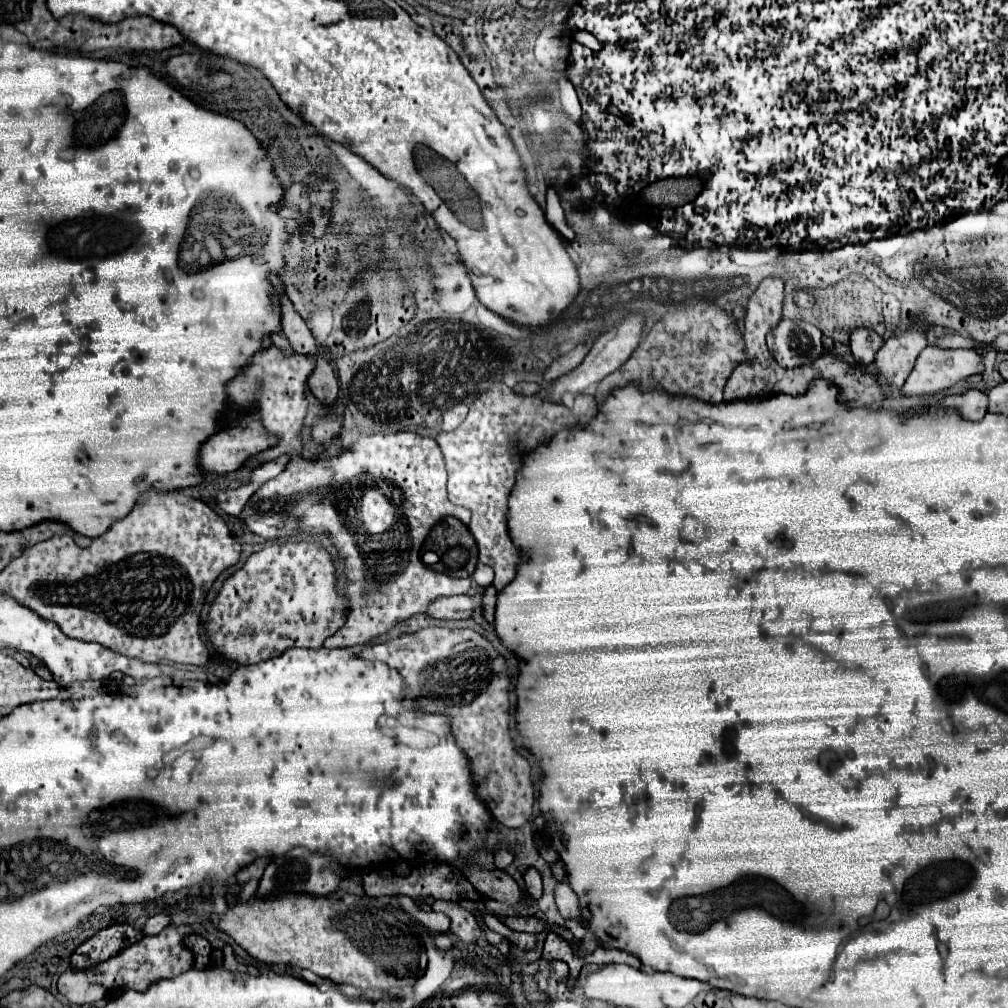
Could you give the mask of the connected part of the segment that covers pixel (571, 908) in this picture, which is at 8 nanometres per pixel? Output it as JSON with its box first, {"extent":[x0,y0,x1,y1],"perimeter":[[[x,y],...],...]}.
{"extent":[556,883,580,919],"perimeter":[[[558,883],[556,889],[556,905],[558,905],[558,911],[564,919],[572,919],[572,917],[580,917],[580,911],[578,911],[578,897],[576,893],[566,885],[566,883]]]}

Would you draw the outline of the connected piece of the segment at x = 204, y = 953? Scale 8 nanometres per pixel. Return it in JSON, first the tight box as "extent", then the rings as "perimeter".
{"extent":[184,935,210,969],"perimeter":[[[188,935],[188,937],[184,939],[184,945],[200,959],[200,969],[208,967],[208,963],[210,963],[210,943],[208,943],[206,939],[202,939],[202,937],[198,937],[198,935]]]}

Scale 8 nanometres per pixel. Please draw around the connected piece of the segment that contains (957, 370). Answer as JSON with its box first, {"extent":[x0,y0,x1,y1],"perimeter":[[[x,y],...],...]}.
{"extent":[902,347,984,397],"perimeter":[[[926,347],[918,361],[914,371],[910,373],[908,381],[902,387],[902,393],[906,397],[918,397],[918,395],[926,395],[926,393],[936,393],[942,389],[948,389],[952,385],[956,385],[962,379],[968,379],[970,375],[978,375],[984,371],[984,363],[982,357],[974,351],[974,349],[938,349],[938,347]]]}

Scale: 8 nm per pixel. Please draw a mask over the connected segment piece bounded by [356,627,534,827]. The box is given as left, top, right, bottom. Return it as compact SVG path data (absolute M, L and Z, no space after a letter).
M430 627L366 647L356 657L382 661L396 669L406 687L402 697L410 697L412 701L416 697L416 709L440 713L450 719L456 745L470 761L474 791L498 823L522 827L530 819L534 805L530 765L516 753L508 731L508 667L488 639L470 629L448 631L444 627Z

